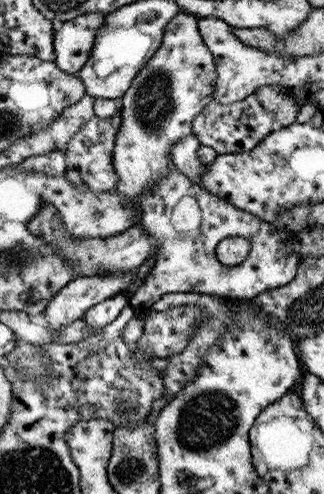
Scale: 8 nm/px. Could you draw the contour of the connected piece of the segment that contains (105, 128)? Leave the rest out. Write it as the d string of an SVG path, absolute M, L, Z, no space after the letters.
M120 99L117 100L117 109L113 117L108 119L100 119L94 115L79 133L76 133L68 143L68 148L64 152L67 175L73 183L81 183L83 186L89 187L89 190L95 193L114 190L118 177L114 172L112 165L112 151L114 150L115 138L119 129L121 129L121 119L123 115L120 110Z

